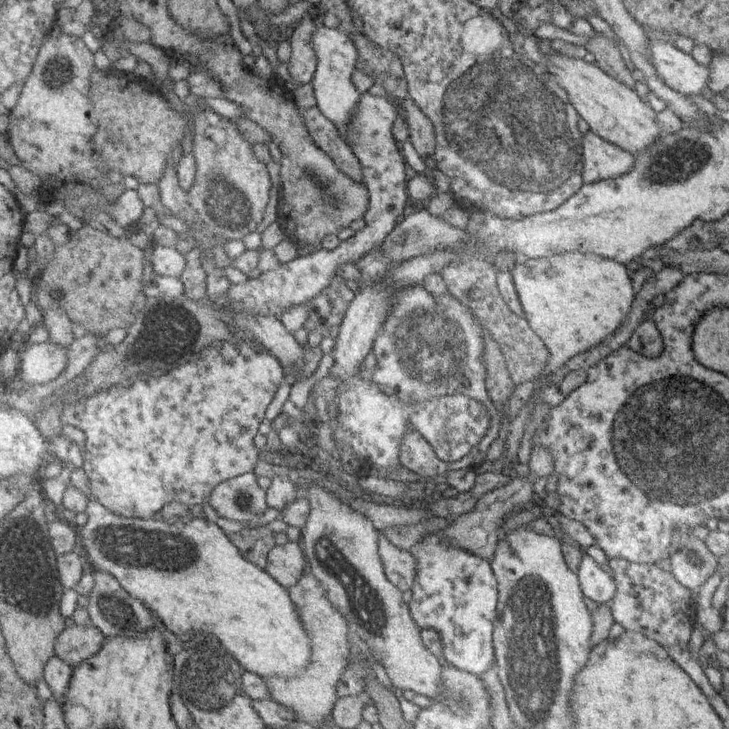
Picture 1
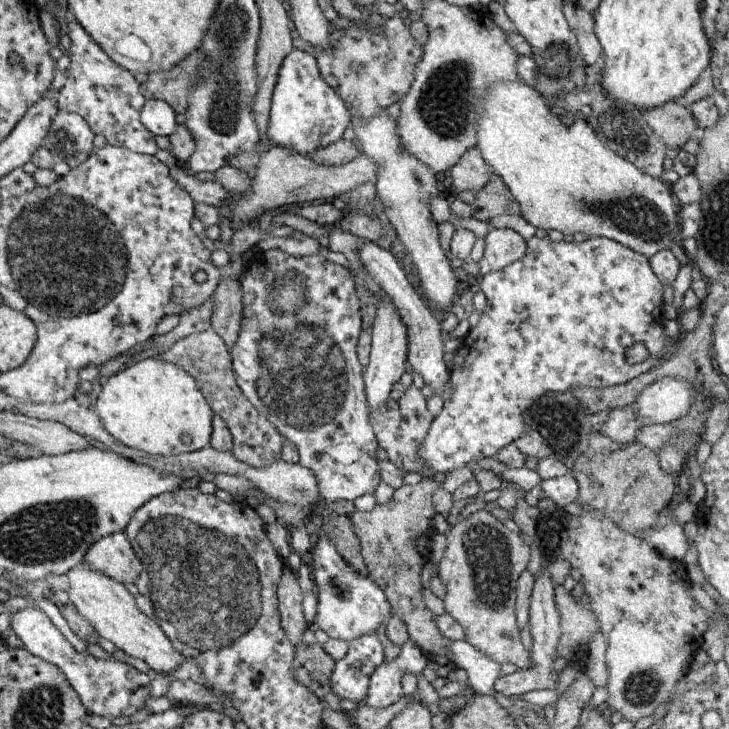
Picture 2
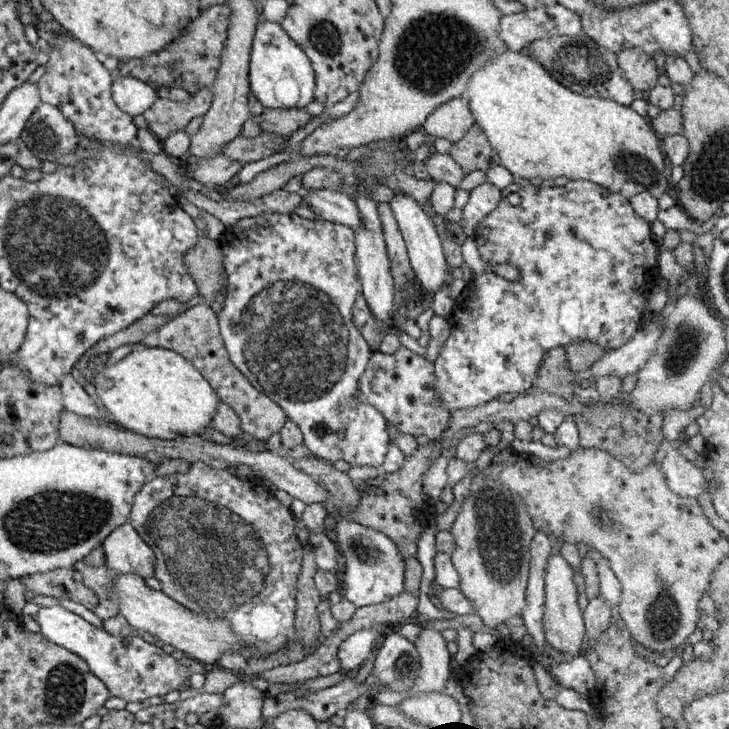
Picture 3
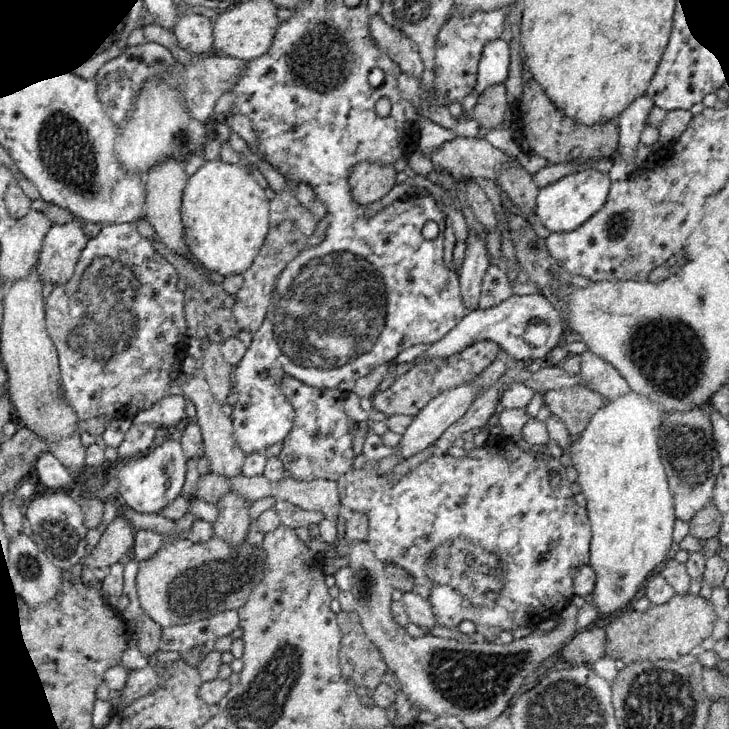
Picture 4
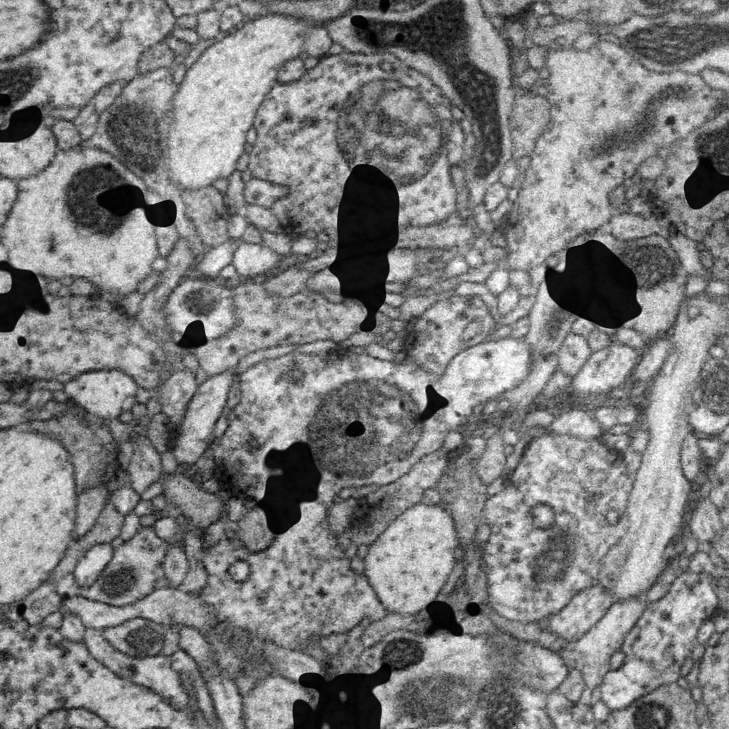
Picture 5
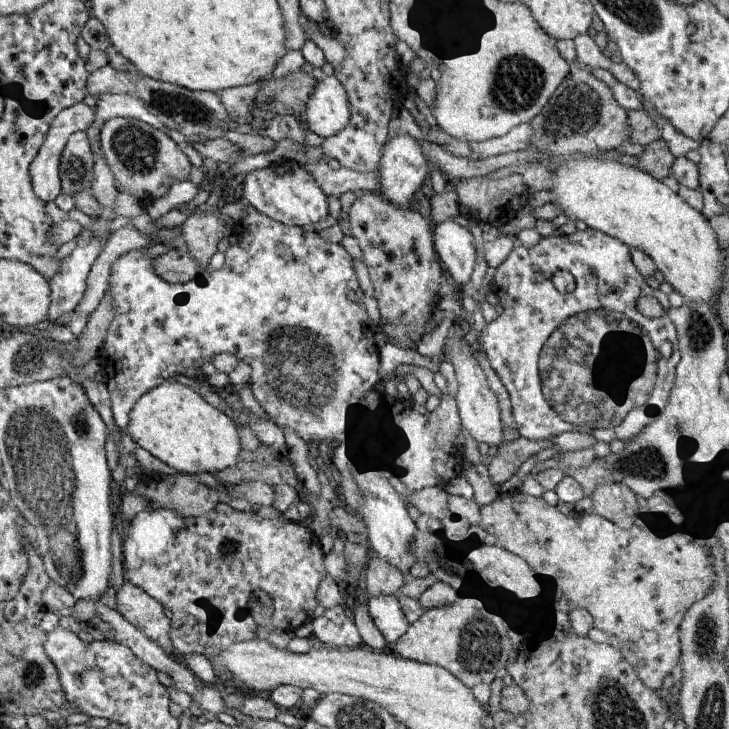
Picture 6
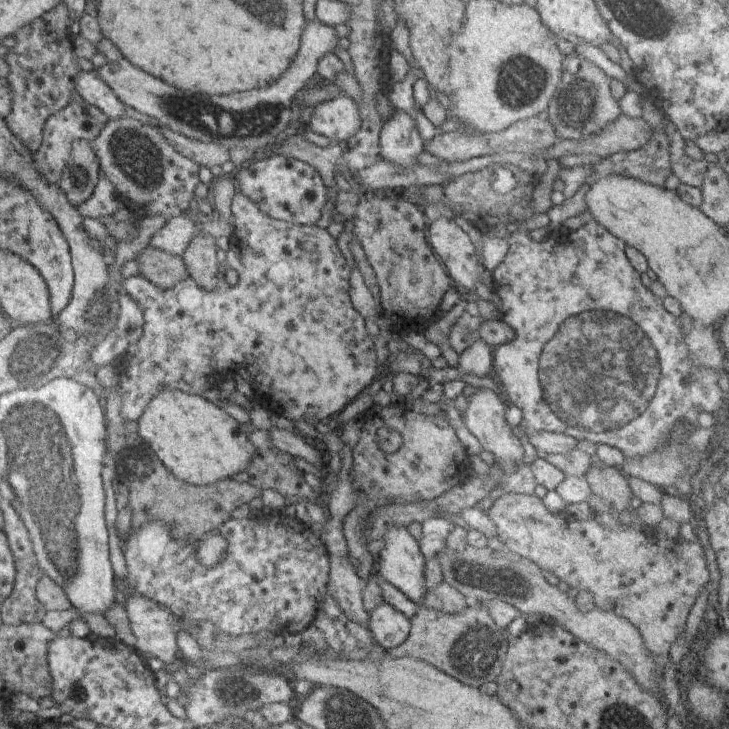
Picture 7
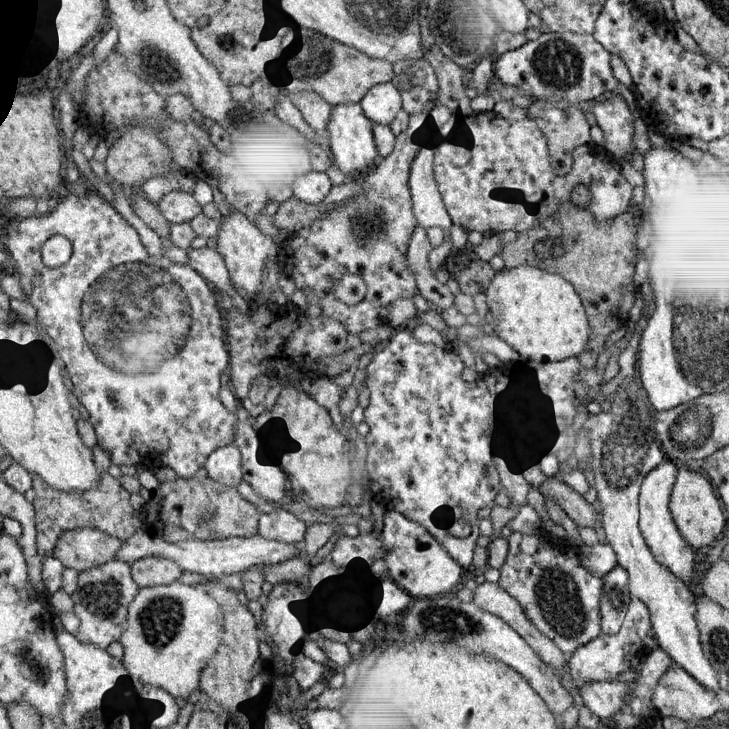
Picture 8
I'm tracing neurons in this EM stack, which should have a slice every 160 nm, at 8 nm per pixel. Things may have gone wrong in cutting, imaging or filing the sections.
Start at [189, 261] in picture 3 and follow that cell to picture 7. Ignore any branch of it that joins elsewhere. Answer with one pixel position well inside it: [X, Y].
[166, 271]

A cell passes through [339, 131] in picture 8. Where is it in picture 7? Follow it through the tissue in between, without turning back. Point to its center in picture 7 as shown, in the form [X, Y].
[403, 564]

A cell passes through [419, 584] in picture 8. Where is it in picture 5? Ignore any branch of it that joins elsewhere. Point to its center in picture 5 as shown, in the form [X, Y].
[194, 435]

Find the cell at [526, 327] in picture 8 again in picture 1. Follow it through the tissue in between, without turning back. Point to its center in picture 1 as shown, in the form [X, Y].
[572, 300]

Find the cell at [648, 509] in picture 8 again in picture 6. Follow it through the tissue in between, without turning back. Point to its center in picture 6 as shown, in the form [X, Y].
[42, 74]

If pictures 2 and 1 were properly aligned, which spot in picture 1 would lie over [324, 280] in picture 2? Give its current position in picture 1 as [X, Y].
[414, 444]

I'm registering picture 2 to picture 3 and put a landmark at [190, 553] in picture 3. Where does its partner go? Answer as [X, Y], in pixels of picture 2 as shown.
[181, 576]

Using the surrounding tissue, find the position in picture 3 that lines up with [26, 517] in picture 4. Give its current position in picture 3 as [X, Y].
[368, 698]

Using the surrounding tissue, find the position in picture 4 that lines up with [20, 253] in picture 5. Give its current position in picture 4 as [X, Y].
[716, 278]

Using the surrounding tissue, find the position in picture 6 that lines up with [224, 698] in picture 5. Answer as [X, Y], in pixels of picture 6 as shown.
[20, 253]

